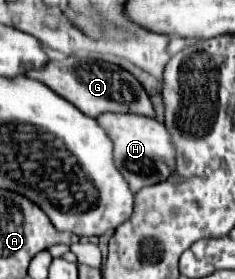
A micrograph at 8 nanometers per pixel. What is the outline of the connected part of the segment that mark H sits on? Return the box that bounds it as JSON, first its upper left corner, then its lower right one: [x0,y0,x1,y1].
[97,113,177,193]

